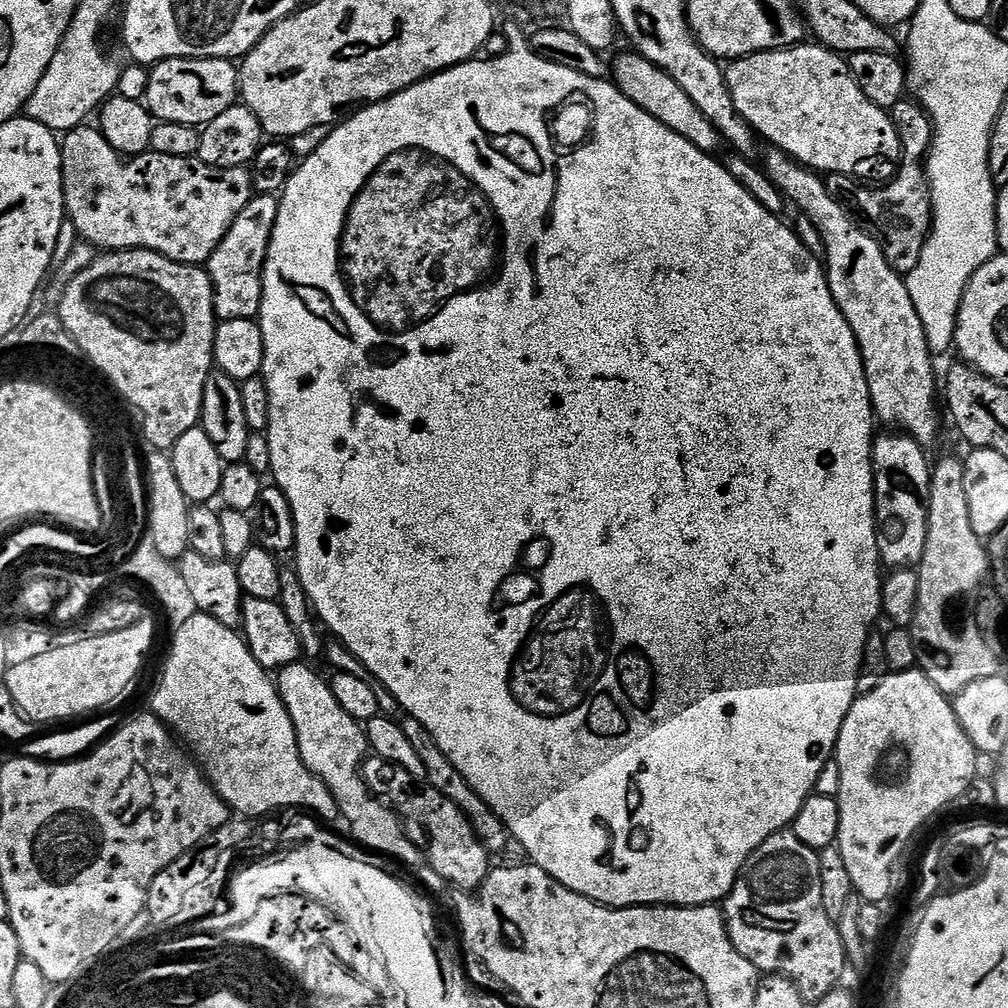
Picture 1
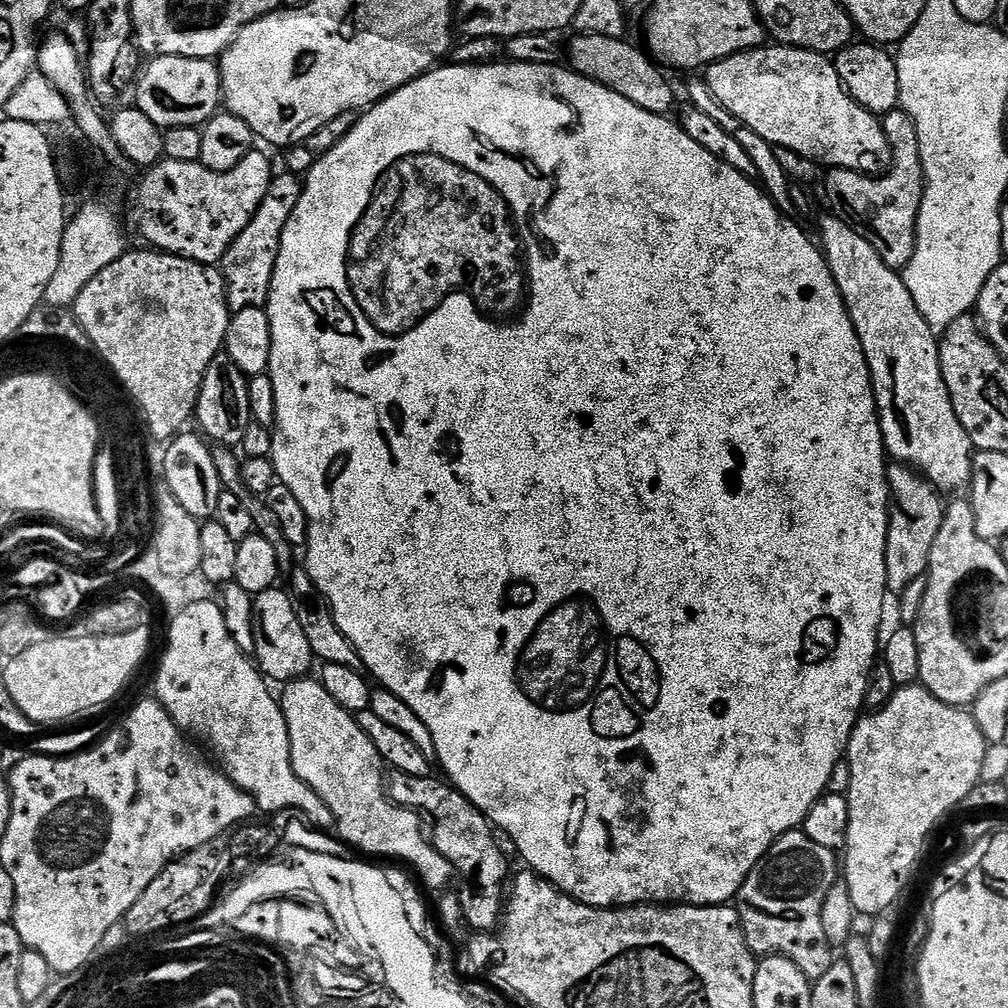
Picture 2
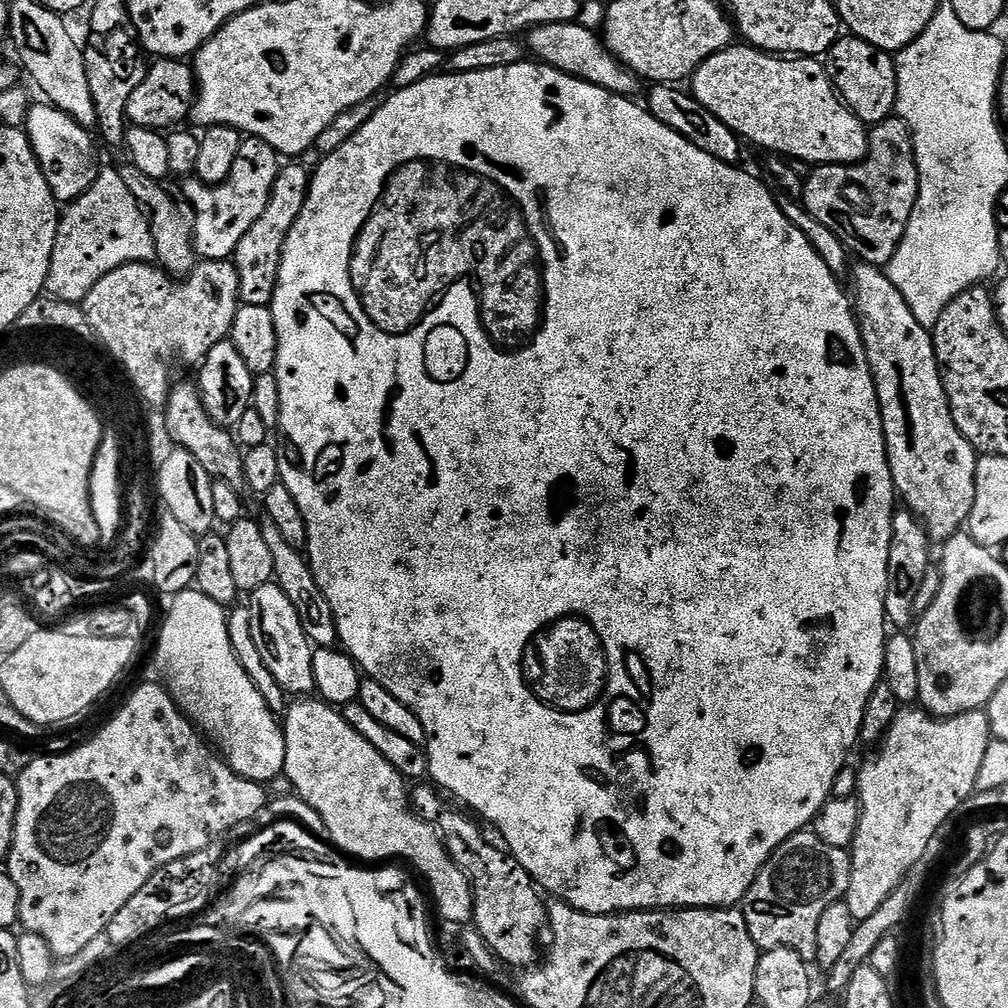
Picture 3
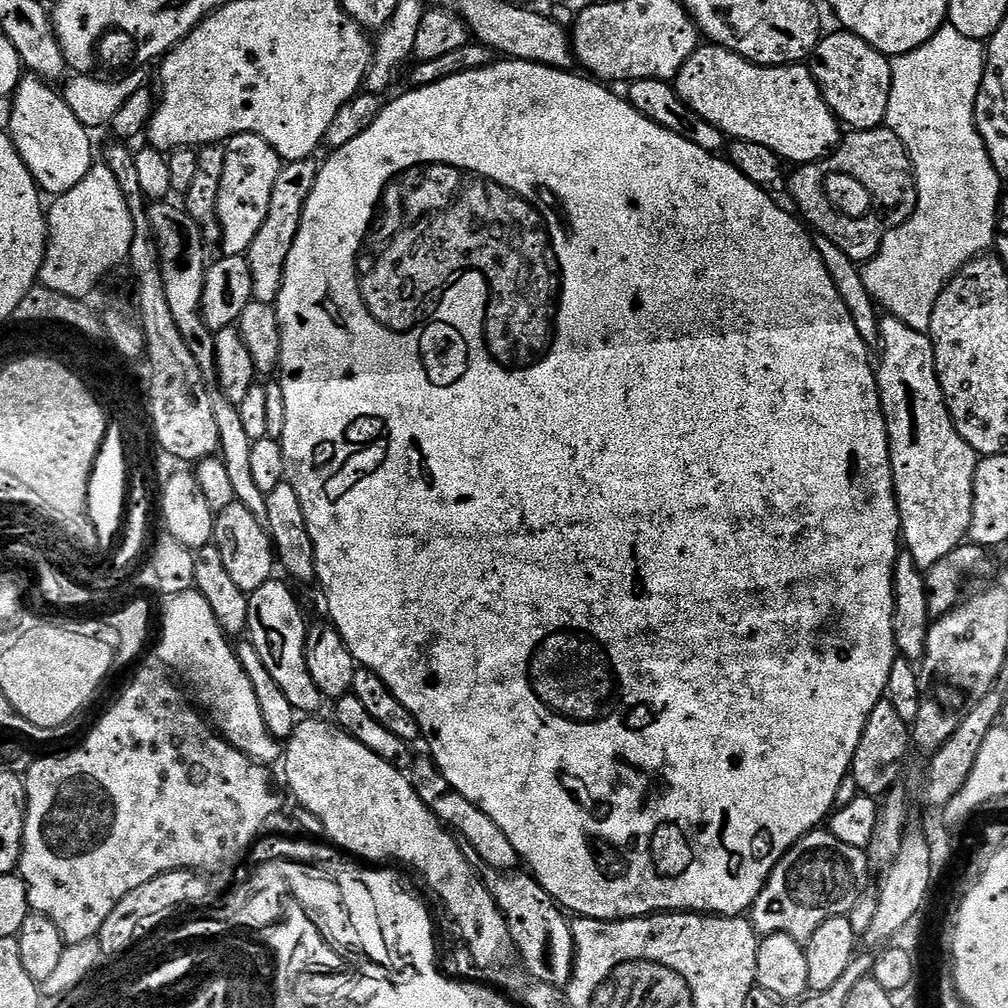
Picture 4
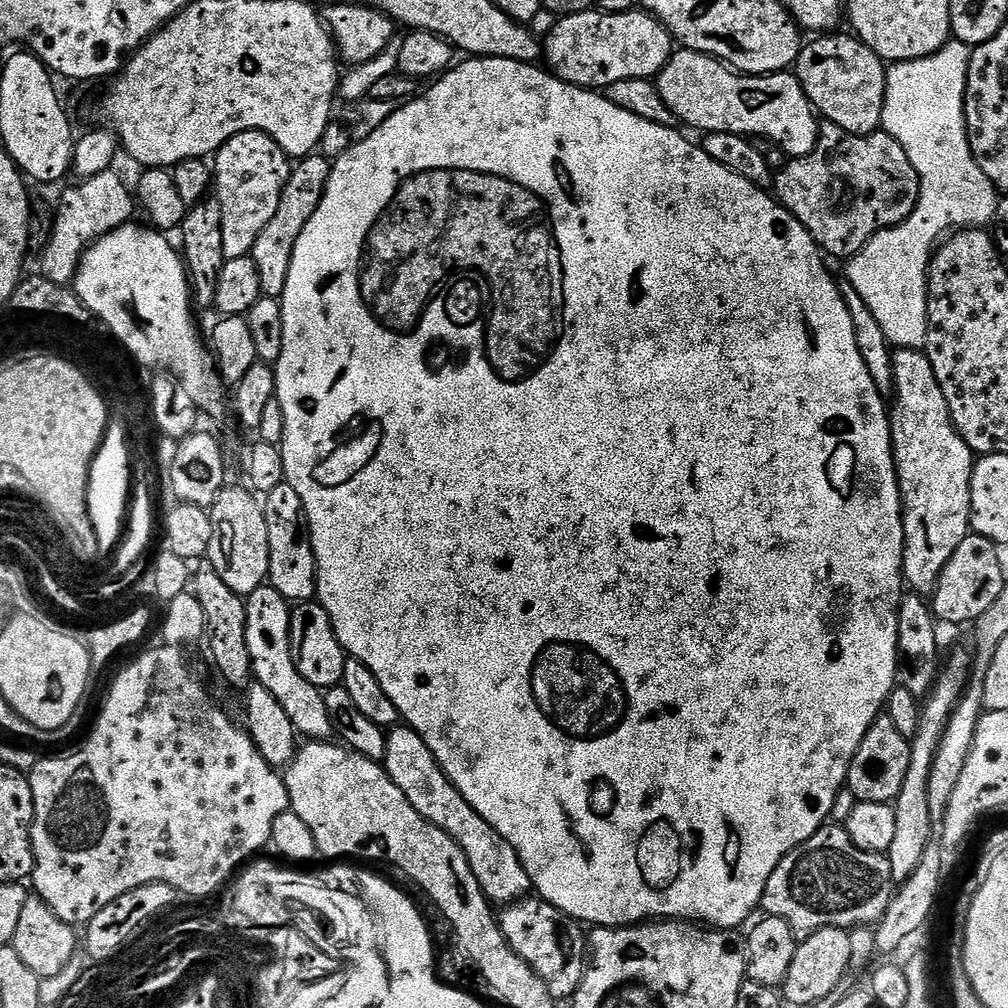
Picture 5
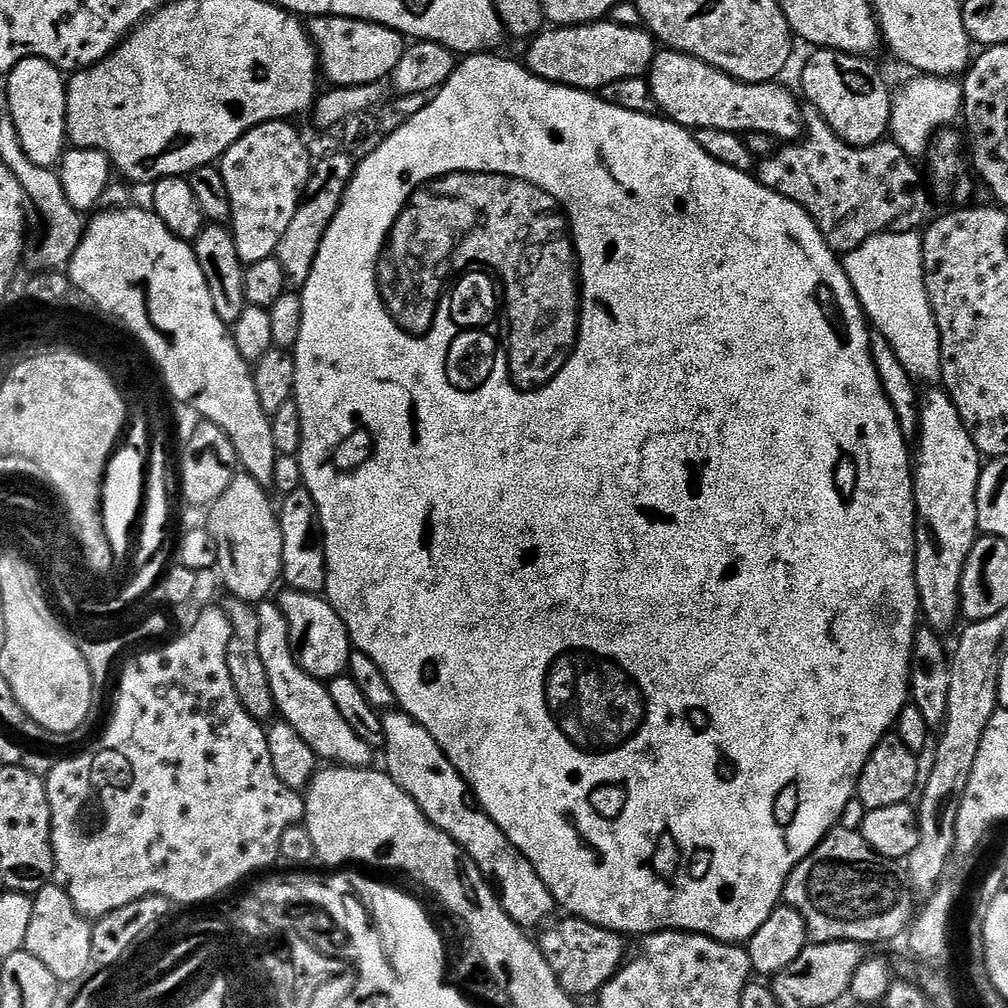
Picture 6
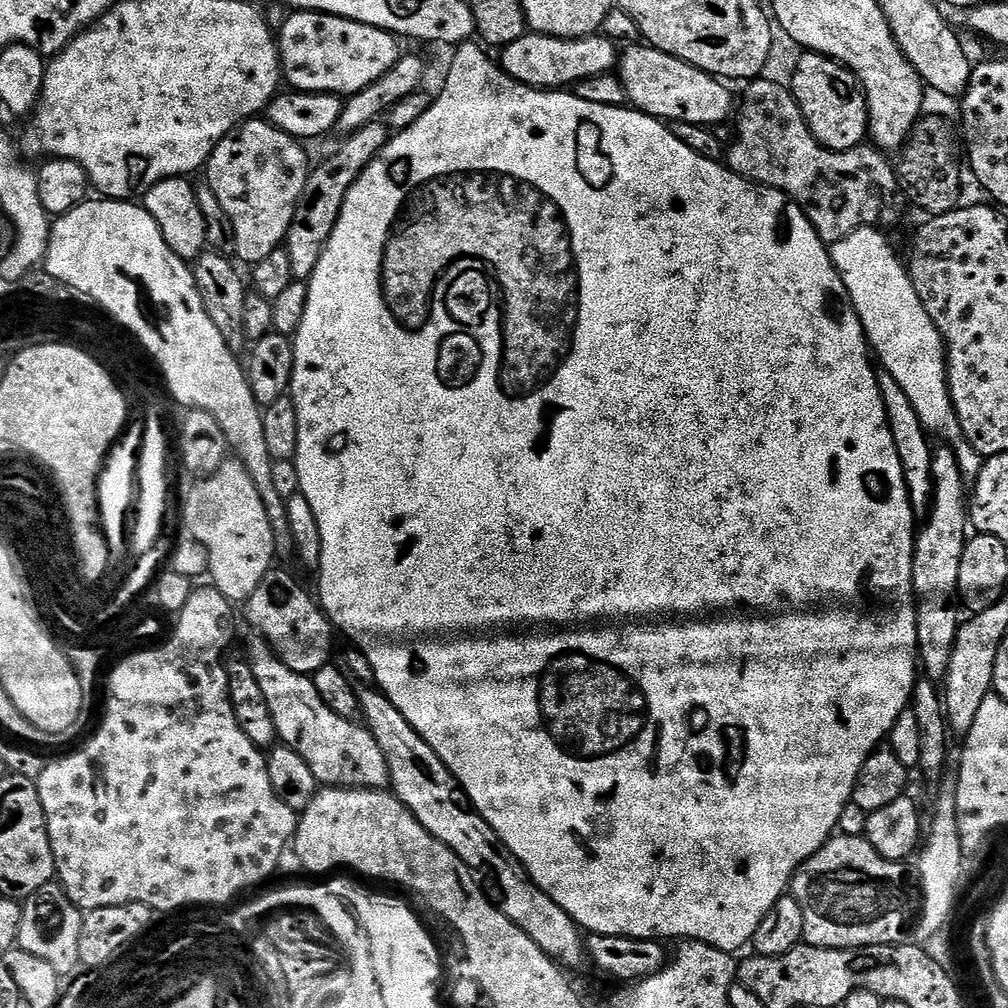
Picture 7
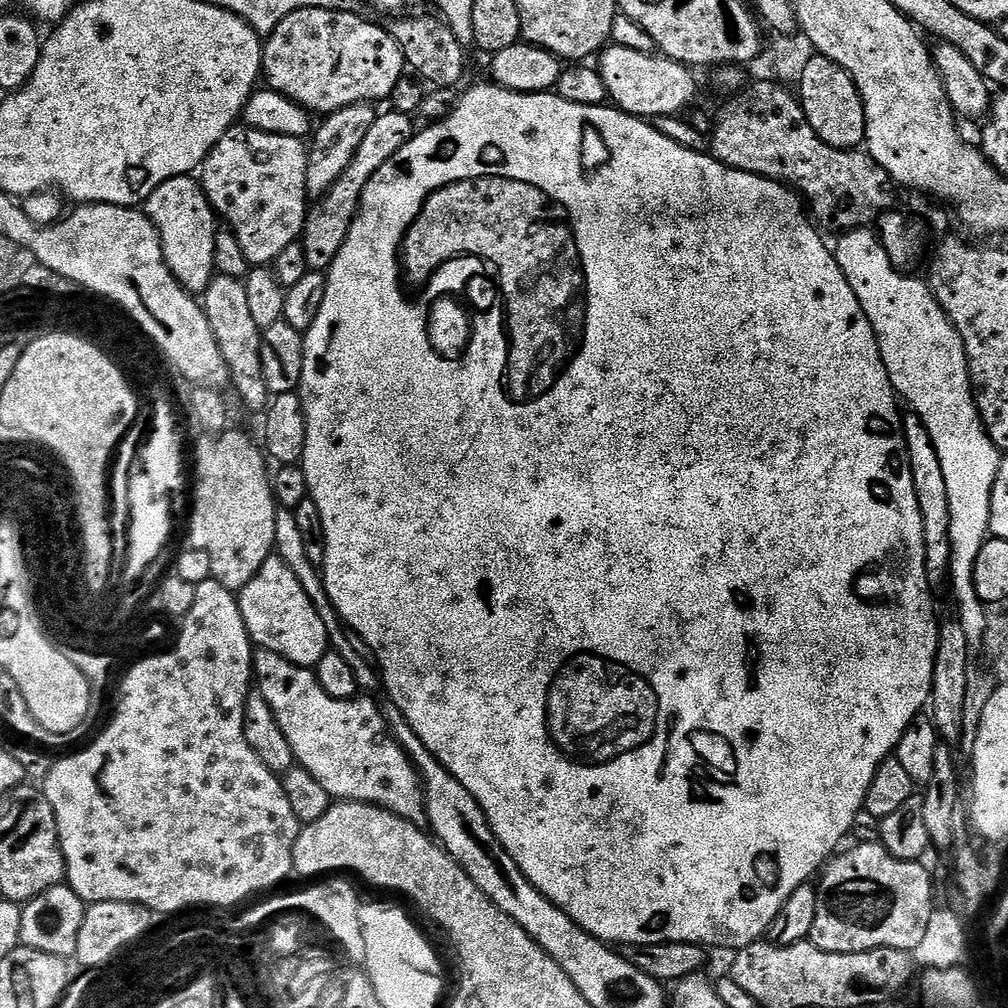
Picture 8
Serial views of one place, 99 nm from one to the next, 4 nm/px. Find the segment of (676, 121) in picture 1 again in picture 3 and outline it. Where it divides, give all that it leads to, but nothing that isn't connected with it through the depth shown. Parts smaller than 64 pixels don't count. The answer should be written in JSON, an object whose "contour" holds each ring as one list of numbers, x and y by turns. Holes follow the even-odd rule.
{"contour":[[576,22,543,24,533,28,527,33,526,44,531,55,533,52,536,55,533,57,539,63,548,64,551,68,565,72,567,76,590,82,602,90,612,92,615,96,639,97,640,87,642,87,640,77,631,72,622,62,618,62,614,54,610,54,610,50,604,47,603,39,595,31,580,26]]}

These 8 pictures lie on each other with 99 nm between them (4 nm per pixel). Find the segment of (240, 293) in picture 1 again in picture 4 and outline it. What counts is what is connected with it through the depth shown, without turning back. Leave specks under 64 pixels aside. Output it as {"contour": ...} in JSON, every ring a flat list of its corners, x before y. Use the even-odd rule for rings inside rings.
{"contour":[[312,158,307,160,293,160,285,163,278,174,278,182,274,182,274,194,272,203,276,205,268,212,266,222,262,222,262,230,254,238,249,246,246,259,252,275,252,298,263,304,275,305,280,297,282,282,284,281,284,267,286,258,290,254,290,246,296,237,297,221,288,217,288,212,280,208,280,204,289,204,295,210,303,209,304,204,310,198,310,190,314,190,314,182,320,174,320,165]]}

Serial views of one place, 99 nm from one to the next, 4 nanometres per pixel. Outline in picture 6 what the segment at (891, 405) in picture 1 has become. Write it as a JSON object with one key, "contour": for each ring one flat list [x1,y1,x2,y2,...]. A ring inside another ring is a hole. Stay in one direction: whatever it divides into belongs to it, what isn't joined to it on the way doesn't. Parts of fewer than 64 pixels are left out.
{"contour":[[932,386,918,400,918,431,915,433,912,499,916,505,914,570,920,595,920,612,933,629,948,628,958,620,960,575,972,544,978,538,976,491,982,457,974,446,948,393]]}

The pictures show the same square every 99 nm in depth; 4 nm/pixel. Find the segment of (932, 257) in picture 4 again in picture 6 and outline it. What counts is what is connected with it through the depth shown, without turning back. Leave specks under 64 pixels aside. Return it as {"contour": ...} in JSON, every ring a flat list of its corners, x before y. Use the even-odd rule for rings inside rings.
{"contour":[[943,76,915,77,899,93,892,97,892,123,890,125,891,139,907,156,920,158,927,153,933,136,941,129,947,129,952,119,962,112,962,88,955,79],[919,231,881,232,847,253,842,263,867,323,883,336,908,375,916,382,936,382,940,380,940,335,924,289,923,249]]}

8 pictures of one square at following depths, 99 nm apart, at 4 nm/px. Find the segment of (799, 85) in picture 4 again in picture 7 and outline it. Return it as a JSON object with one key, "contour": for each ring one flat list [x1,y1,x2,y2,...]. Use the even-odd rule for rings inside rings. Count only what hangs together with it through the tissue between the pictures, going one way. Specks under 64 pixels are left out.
{"contour":[[640,42,637,43,635,46,628,46,628,48,619,53,618,56,618,75,620,77,620,81,622,82,622,86,626,90,626,94,628,95,628,104,631,105,633,109,637,112,644,112,648,116,654,116,658,120,663,120,665,122,675,122,677,124,688,123,688,124,696,124,696,125,703,125,703,126,715,126,714,124,720,124,723,122,724,119,727,118,728,115,733,115,734,106,732,110,732,92,727,83,725,81,712,76,708,72,703,72,702,70,698,70,694,66,690,66,686,62,682,62,678,58,674,58,670,54,666,54,662,50,658,50,657,48,653,48,649,46,647,43]]}

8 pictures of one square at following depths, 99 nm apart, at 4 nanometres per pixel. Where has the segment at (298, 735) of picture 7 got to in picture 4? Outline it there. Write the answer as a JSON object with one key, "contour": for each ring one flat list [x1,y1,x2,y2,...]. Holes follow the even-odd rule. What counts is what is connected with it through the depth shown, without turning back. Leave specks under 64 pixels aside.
{"contour":[[273,578,262,586,258,586,258,590,254,590,248,598,248,631,247,639,252,641,254,650,258,650,258,658,262,658,262,666,266,666,266,670,270,672,270,678,274,678,274,682,278,684,282,694,286,694,287,701,290,706,296,708,300,714,316,714,322,703,322,697,318,686,314,686,314,678,310,678,310,670,306,670,306,658,304,657,304,634,306,631,306,619,300,613,300,604,292,597,292,592,287,588,289,585,283,579]]}

